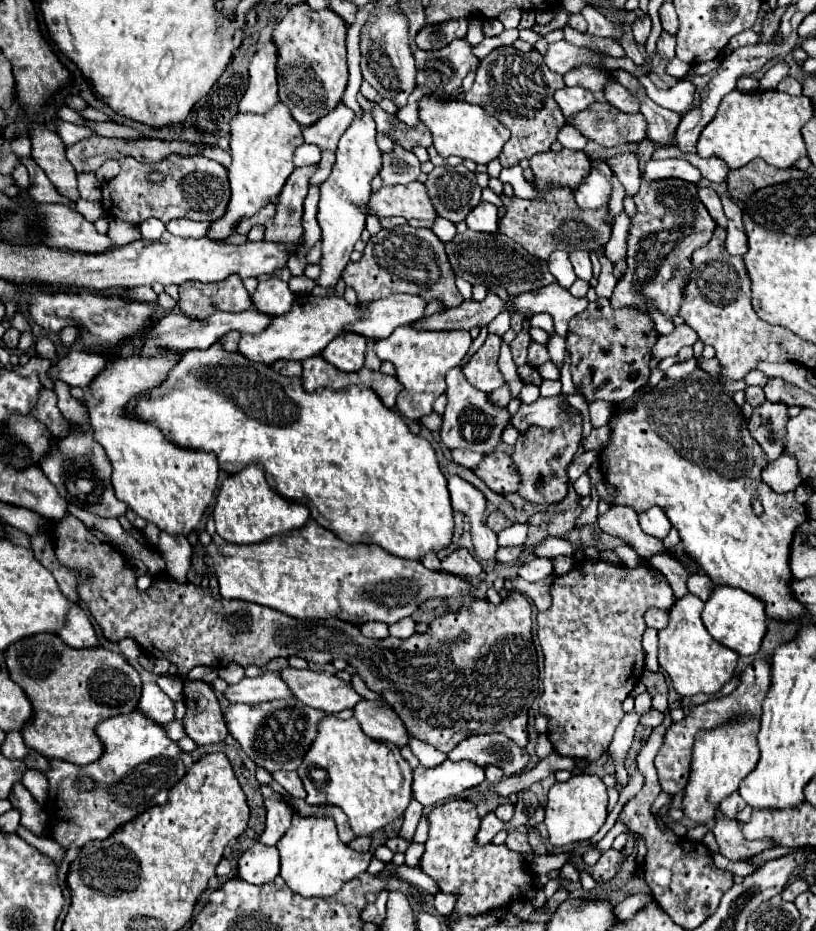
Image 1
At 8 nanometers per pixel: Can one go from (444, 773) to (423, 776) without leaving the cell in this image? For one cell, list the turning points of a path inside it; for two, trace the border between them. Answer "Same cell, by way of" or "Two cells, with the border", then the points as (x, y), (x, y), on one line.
Same cell, by way of (433, 776)

